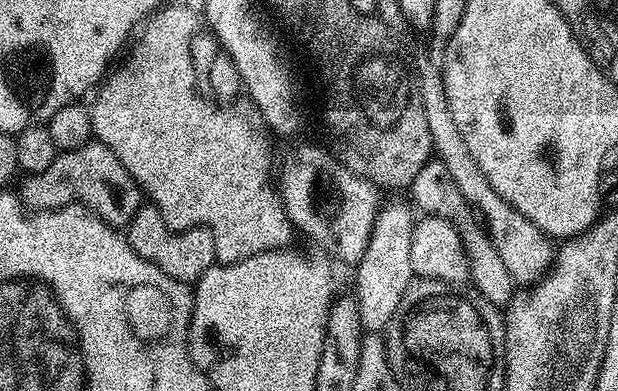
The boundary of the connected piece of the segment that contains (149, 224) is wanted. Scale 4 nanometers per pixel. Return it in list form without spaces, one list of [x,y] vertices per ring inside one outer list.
[[[150,203],[139,206],[137,215],[125,227],[125,236],[129,247],[133,247],[141,259],[153,263],[153,267],[161,267],[165,275],[178,281],[194,283],[201,275],[205,275],[205,271],[209,271],[211,265],[216,264],[215,240],[210,231],[202,227],[173,230],[165,223],[158,207]]]

